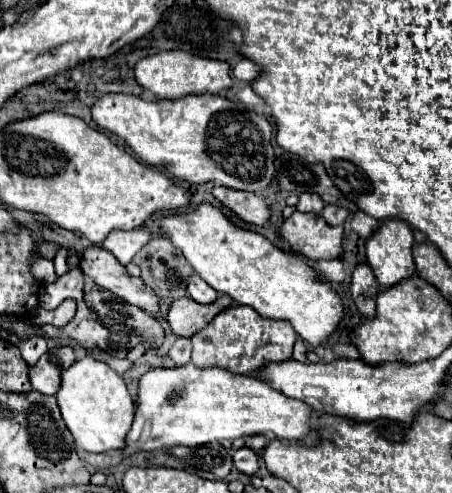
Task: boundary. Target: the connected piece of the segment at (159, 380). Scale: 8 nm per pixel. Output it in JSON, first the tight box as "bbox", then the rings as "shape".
{"bbox":[85,363,313,469],"shape":[[[187,363],[175,369],[151,369],[139,381],[139,403],[135,411],[133,427],[127,435],[127,447],[123,451],[107,451],[107,453],[87,453],[85,461],[97,469],[109,469],[117,465],[125,455],[137,451],[153,451],[161,447],[175,447],[175,445],[189,445],[197,447],[209,441],[221,439],[237,439],[237,437],[251,437],[251,435],[273,435],[277,439],[287,441],[303,441],[311,433],[311,413],[313,409],[297,399],[289,399],[269,387],[259,377],[239,375],[225,367],[195,367]]]}

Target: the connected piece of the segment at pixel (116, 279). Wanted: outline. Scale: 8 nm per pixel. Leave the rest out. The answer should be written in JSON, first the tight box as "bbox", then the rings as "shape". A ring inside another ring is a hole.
{"bbox":[81,247,165,317],"shape":[[[87,247],[81,259],[81,271],[93,279],[101,289],[109,289],[123,301],[141,307],[153,317],[165,317],[161,309],[161,299],[143,283],[141,277],[129,275],[129,271],[105,249]]]}

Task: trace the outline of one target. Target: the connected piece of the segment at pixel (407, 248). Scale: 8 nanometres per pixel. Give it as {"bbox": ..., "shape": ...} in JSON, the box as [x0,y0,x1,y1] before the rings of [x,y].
{"bbox":[365,219,415,289],"shape":[[[397,219],[383,221],[383,225],[369,237],[365,245],[367,263],[383,289],[389,289],[395,283],[413,277],[413,245],[415,241],[411,227],[405,221]]]}

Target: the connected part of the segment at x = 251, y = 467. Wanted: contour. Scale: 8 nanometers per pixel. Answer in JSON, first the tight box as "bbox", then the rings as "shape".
{"bbox":[233,447,259,475],"shape":[[[241,447],[233,453],[233,465],[245,475],[253,475],[259,469],[259,455],[249,447]]]}

